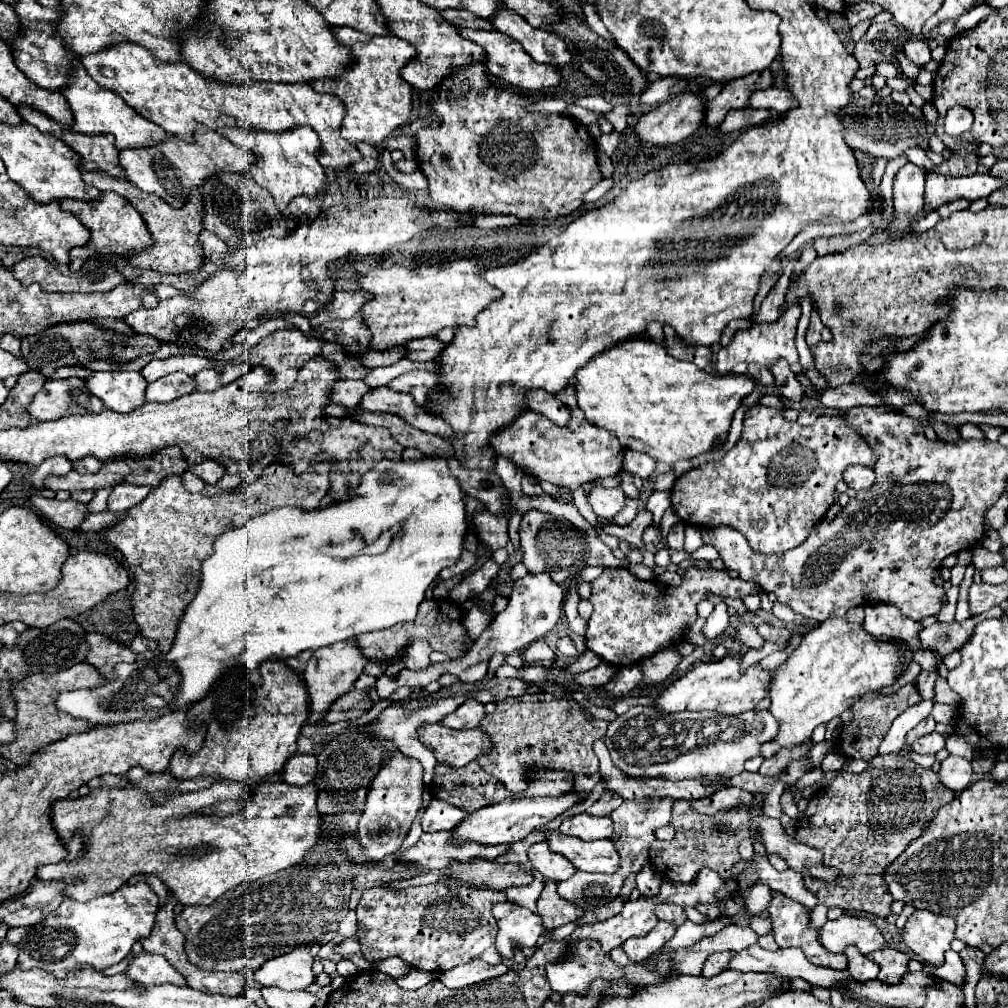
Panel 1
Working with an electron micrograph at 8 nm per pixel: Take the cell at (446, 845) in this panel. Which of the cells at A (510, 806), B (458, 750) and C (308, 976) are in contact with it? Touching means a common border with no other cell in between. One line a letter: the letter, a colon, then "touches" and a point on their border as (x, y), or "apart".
A: touches (477, 842)
B: apart
C: apart

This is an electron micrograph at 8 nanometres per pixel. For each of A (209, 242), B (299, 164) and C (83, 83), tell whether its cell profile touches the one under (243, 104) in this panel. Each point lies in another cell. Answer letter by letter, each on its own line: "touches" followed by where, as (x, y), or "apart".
A: apart
B: touches (291, 129)
C: touches (121, 98)

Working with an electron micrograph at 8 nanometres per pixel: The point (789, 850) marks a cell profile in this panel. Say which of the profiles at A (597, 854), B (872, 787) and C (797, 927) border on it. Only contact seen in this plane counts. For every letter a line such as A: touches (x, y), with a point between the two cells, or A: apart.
A: apart
B: touches (823, 862)
C: apart

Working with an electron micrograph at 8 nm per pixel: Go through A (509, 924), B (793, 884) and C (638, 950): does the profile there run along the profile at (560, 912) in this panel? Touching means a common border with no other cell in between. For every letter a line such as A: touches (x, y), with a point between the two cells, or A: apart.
A: touches (542, 920)
B: apart
C: apart

